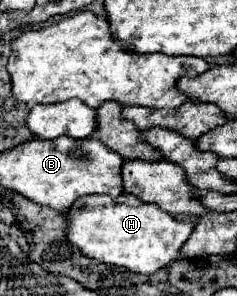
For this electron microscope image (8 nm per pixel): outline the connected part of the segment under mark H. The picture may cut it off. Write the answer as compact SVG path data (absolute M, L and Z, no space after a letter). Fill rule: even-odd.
M121 193L115 199L109 195L79 197L67 213L67 223L69 243L79 247L85 257L143 275L151 275L171 261L183 259L179 253L181 245L193 231L191 221L175 221L157 205L147 205L129 193Z

